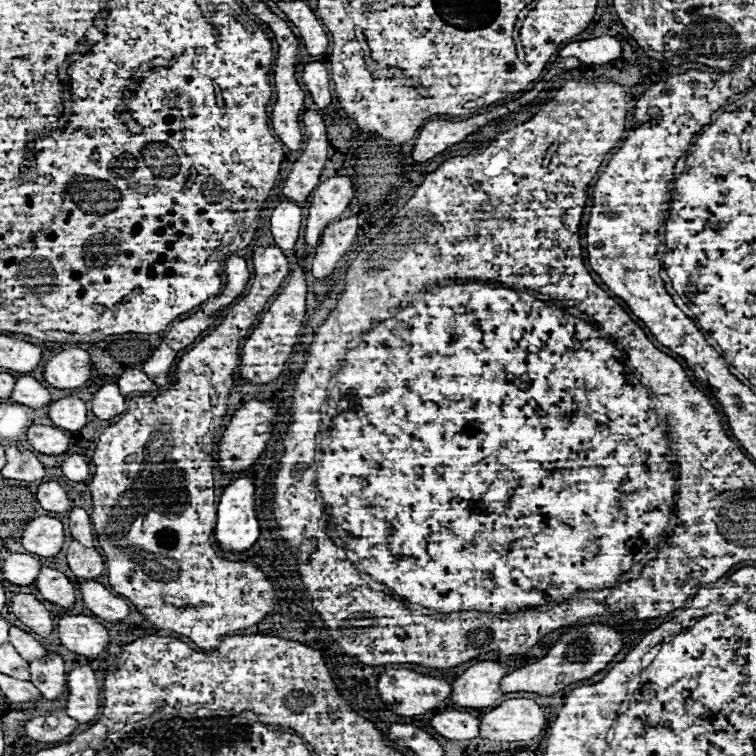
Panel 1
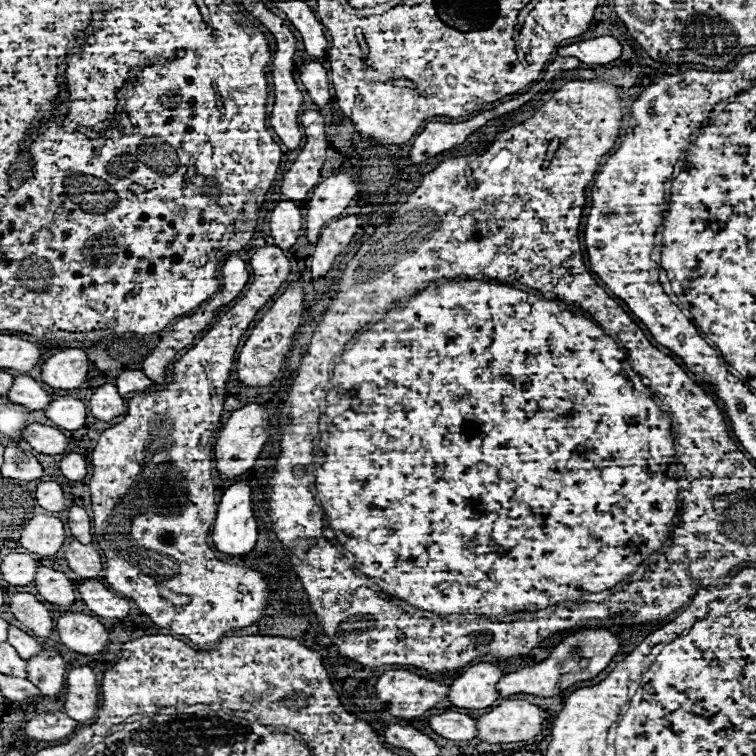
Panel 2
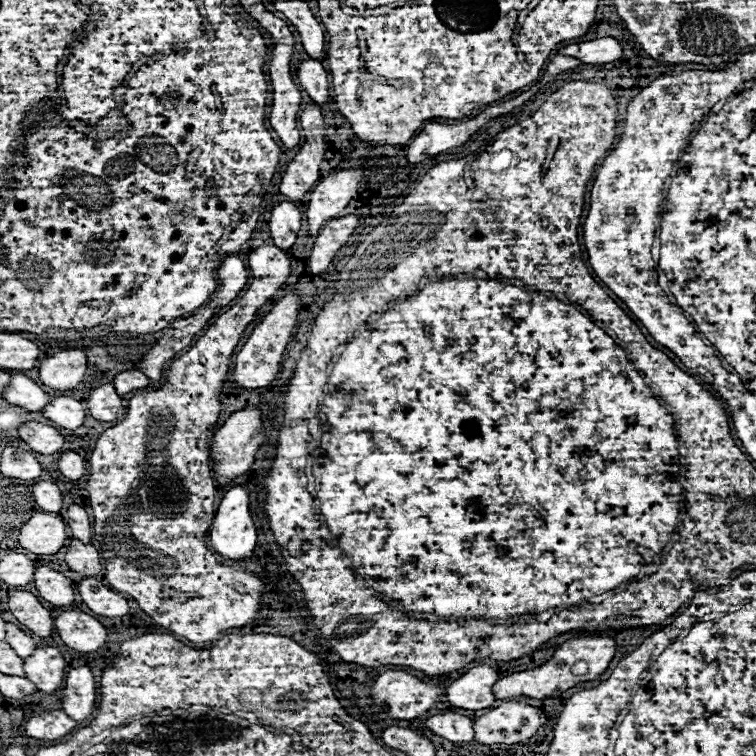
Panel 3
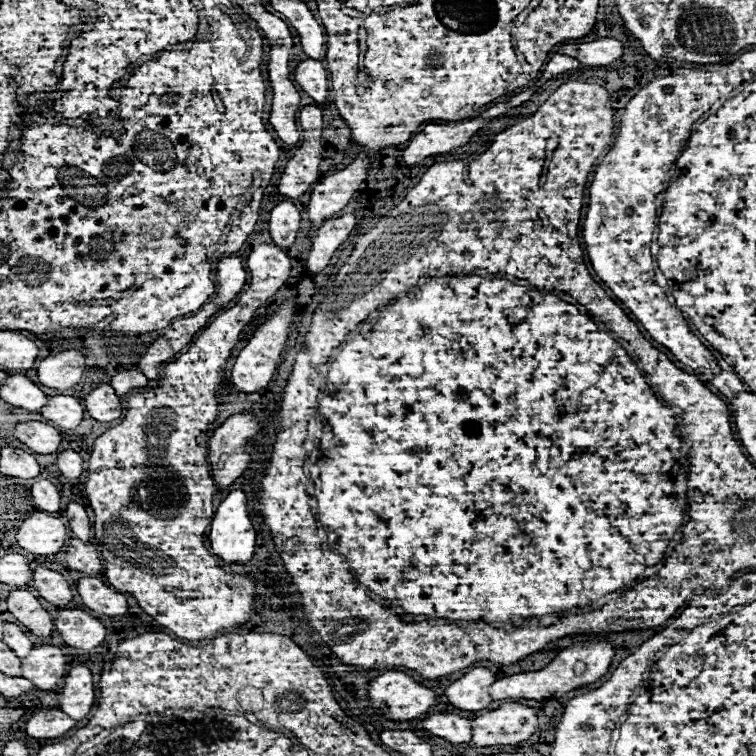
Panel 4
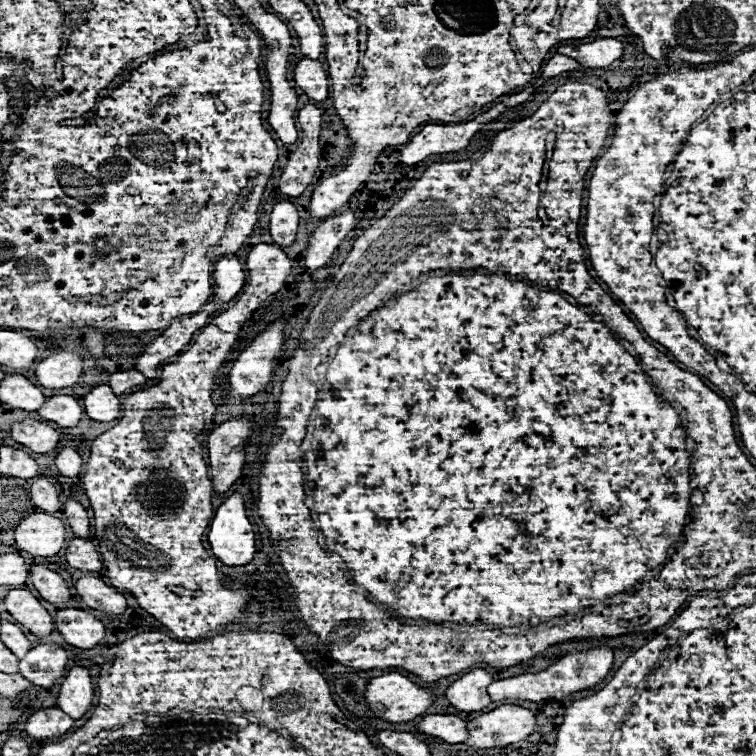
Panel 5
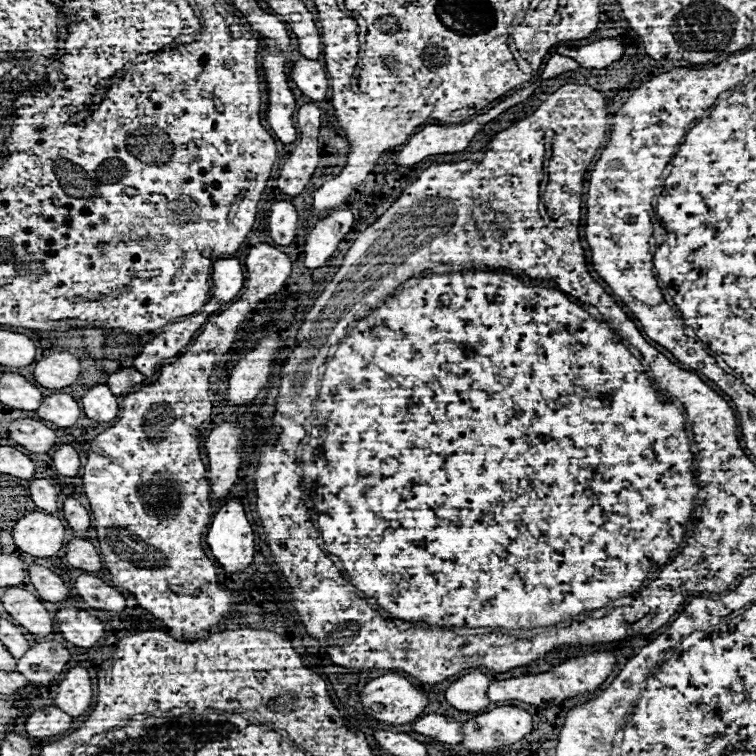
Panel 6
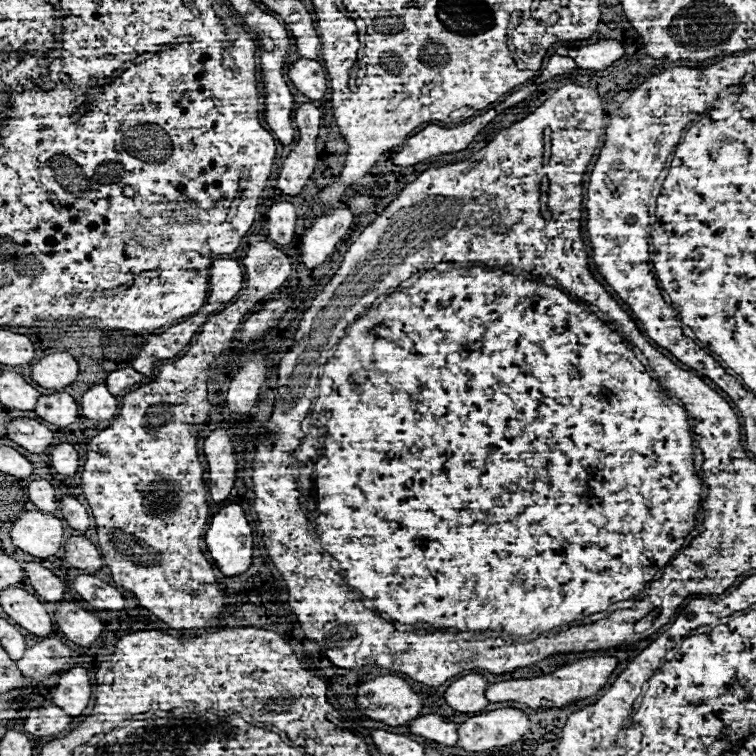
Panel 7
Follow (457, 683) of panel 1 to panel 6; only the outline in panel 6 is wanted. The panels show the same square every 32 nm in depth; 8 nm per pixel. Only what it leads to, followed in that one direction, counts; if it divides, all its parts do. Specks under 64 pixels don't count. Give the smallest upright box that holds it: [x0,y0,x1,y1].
[446,670,490,712]

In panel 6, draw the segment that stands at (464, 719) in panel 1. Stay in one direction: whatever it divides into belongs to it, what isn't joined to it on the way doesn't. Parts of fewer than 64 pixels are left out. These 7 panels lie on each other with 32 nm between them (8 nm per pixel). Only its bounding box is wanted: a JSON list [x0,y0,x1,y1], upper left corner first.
[414,714,462,744]

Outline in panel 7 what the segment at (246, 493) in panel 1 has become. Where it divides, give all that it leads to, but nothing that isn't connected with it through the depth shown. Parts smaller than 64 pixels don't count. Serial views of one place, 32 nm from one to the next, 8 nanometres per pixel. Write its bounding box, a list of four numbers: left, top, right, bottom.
[204,504,252,578]

